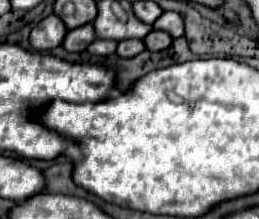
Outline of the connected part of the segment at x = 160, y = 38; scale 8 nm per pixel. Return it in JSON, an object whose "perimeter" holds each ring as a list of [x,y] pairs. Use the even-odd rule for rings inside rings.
{"perimeter":[[[150,31],[144,37],[144,45],[148,51],[162,51],[170,47],[170,43],[172,43],[172,37],[166,31]]]}

